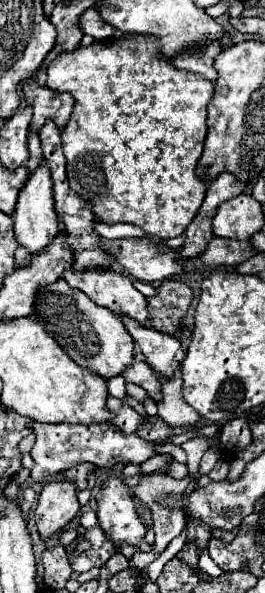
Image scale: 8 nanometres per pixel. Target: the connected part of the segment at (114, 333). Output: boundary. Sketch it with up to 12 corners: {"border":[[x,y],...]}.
{"border":[[62,279],[32,315],[106,381],[134,363],[120,317]]}

